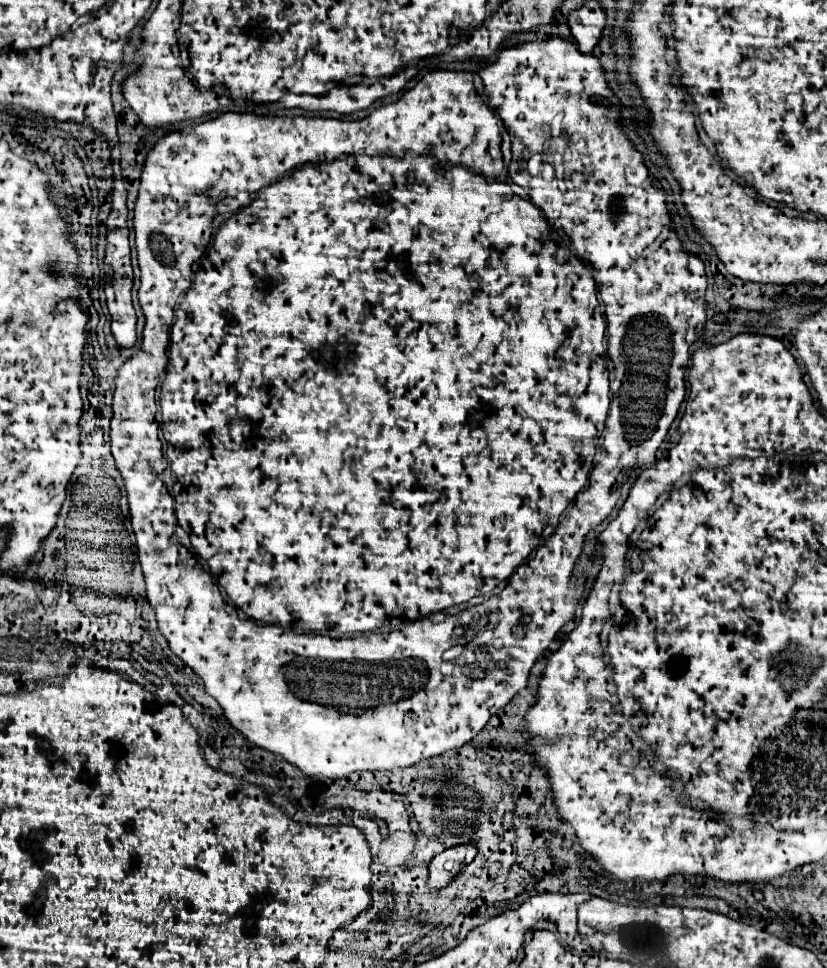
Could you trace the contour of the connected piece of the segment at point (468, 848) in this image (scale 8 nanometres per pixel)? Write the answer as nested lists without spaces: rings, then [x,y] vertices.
[[[473,841],[463,845],[453,845],[443,853],[435,855],[429,865],[429,887],[441,889],[443,885],[447,885],[447,881],[455,877],[463,869],[463,865],[471,863],[475,855],[477,855],[477,845]]]

